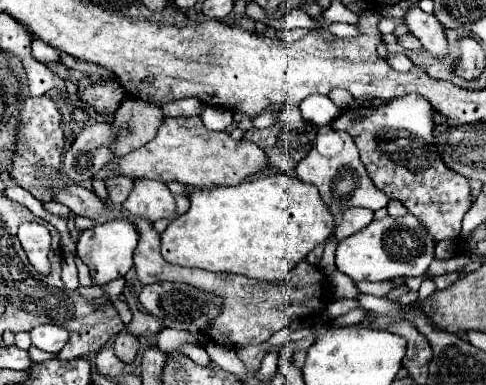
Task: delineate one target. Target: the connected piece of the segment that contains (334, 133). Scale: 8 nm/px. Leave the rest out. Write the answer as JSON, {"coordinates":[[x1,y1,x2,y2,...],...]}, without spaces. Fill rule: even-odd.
{"coordinates":[[330,125,318,127,316,143,312,151,296,167,296,177,304,183,312,183,318,187,320,197,324,199,328,209,336,215,336,219,340,219,340,215,348,207,366,207,366,209,376,211,380,207,386,207,388,203,386,193,374,187,364,163,360,161,360,155,352,137,346,131,332,129]]}

